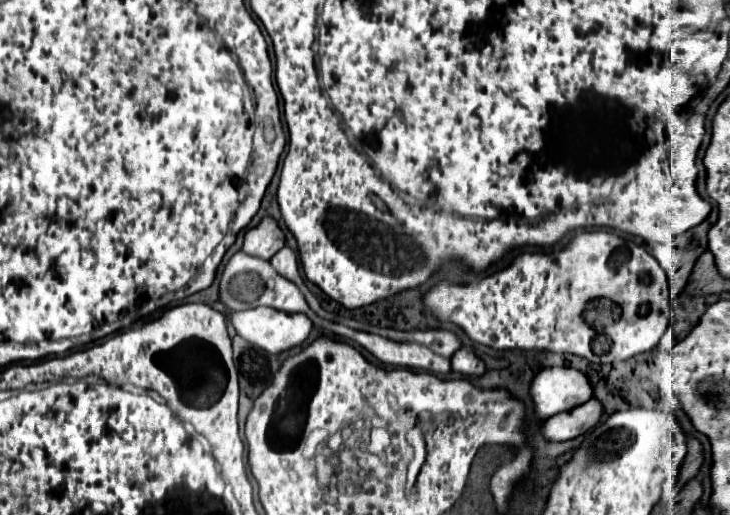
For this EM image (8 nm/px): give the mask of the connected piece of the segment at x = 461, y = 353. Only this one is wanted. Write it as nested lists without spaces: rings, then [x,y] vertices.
[[[459,349],[451,357],[451,367],[455,373],[463,373],[469,377],[479,377],[485,373],[485,363],[475,353],[469,353],[465,349]]]

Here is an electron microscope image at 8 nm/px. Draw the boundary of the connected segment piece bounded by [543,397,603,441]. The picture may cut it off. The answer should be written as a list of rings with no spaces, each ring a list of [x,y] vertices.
[[[589,399],[587,403],[549,417],[543,425],[543,435],[549,441],[567,441],[593,429],[603,415],[603,405],[599,399]]]

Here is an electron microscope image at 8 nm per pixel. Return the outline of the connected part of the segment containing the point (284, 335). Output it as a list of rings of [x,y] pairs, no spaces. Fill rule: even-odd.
[[[257,307],[257,309],[247,309],[247,311],[237,311],[237,313],[231,315],[231,323],[243,339],[247,339],[255,347],[261,347],[269,353],[281,353],[281,351],[287,351],[291,347],[297,347],[311,333],[311,319],[305,313],[293,313],[291,315],[291,313],[285,313],[285,311],[271,309],[271,307]]]

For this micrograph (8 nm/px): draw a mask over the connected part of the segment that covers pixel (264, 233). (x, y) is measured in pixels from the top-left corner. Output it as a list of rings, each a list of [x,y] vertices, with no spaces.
[[[263,217],[257,227],[245,233],[243,251],[249,255],[271,259],[281,247],[285,247],[285,233],[273,217]]]

